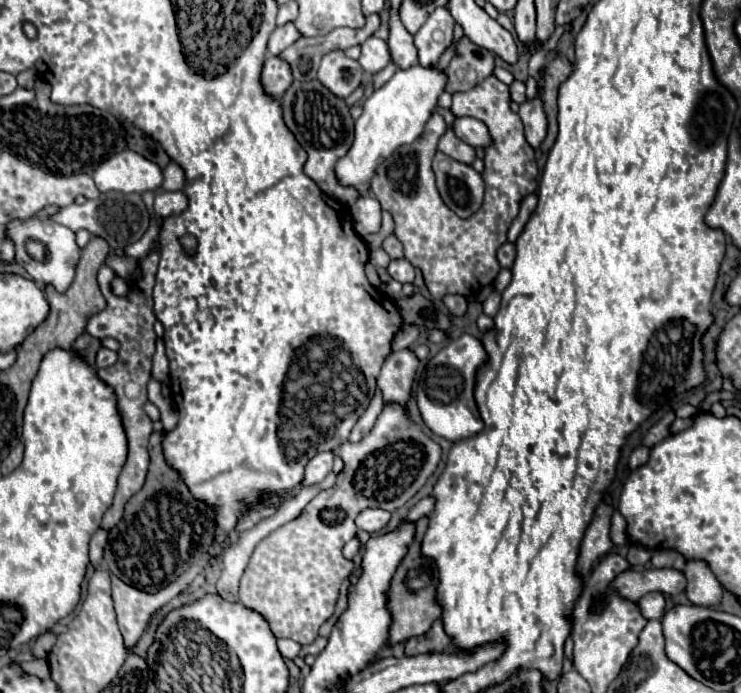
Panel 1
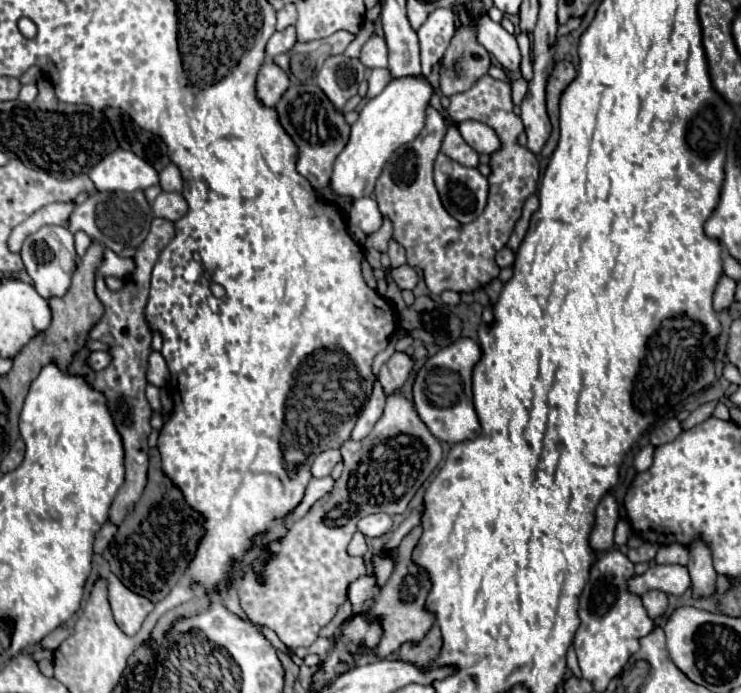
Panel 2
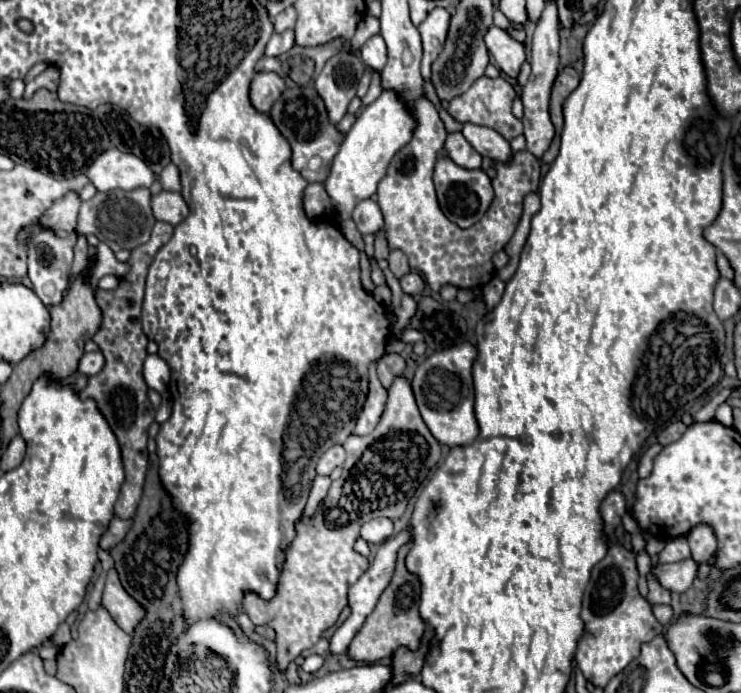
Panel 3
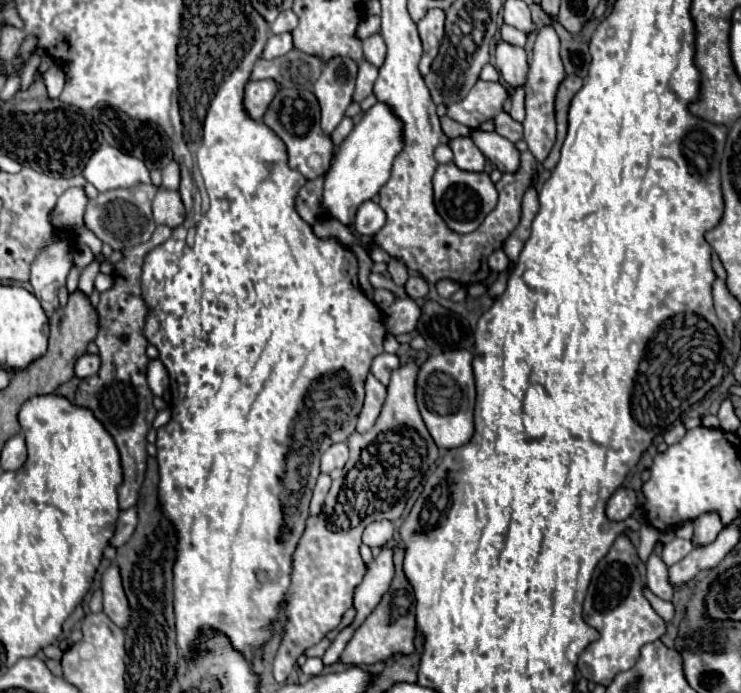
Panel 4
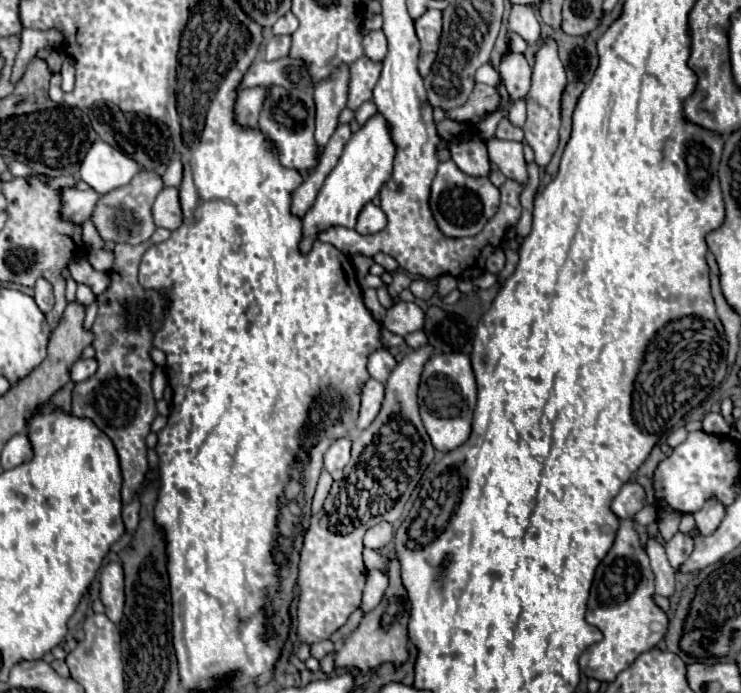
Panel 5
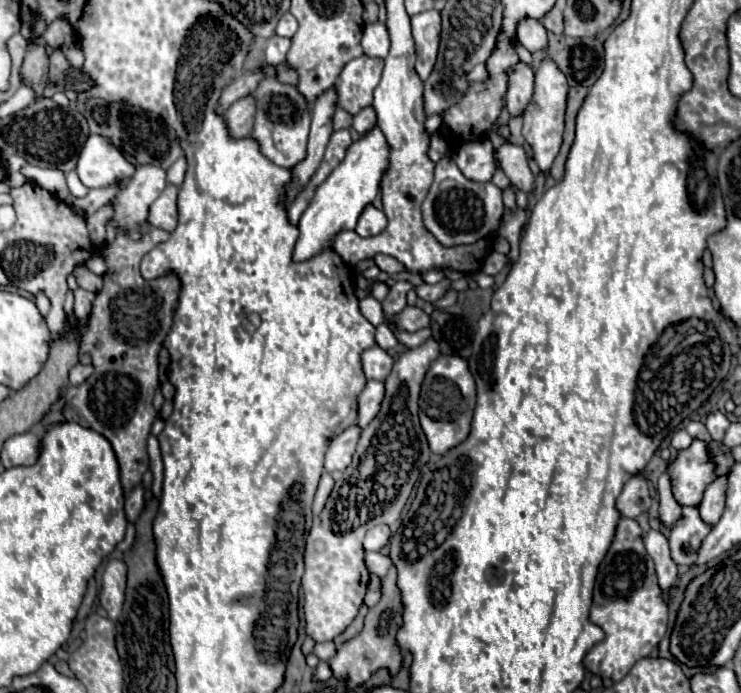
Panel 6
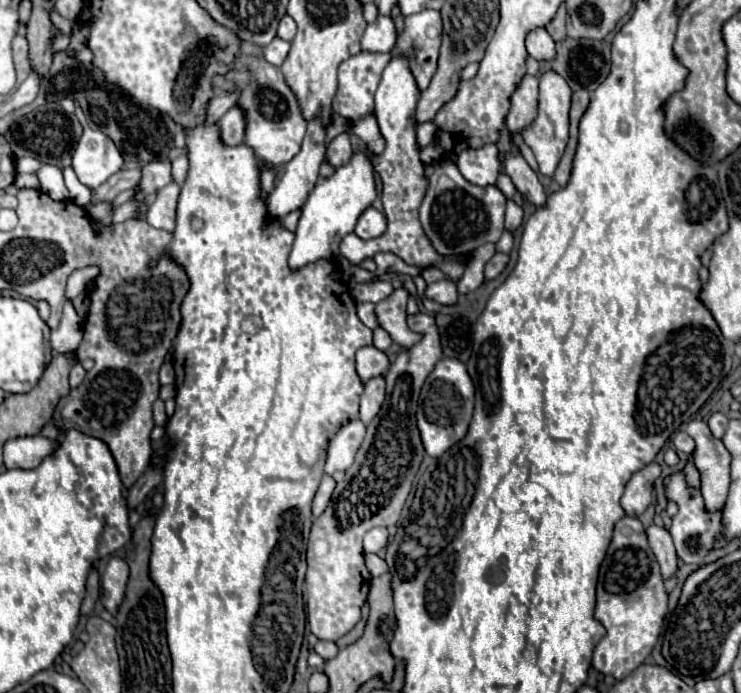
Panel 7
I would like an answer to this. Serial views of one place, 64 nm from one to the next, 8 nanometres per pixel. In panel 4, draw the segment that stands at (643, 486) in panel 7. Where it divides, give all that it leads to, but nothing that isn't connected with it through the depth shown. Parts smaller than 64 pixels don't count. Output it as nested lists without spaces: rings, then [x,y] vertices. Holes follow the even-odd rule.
[[[618,488],[612,498],[608,500],[608,508],[606,508],[606,516],[610,520],[622,522],[626,518],[632,516],[632,512],[638,508],[638,498],[636,492],[630,488]]]

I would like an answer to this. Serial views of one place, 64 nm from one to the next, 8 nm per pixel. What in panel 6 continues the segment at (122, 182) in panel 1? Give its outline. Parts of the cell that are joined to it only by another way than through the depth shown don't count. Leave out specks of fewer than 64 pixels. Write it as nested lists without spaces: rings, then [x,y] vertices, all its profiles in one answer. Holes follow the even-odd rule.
[[[90,134],[80,148],[76,174],[84,186],[102,188],[118,178],[132,176],[134,166],[108,138],[100,134]]]

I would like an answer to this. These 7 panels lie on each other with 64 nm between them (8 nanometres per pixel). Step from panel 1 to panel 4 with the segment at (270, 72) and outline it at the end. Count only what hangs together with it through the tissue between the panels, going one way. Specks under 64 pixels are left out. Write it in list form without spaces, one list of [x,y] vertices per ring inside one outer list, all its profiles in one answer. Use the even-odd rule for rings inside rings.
[[[258,80],[258,82],[248,82],[244,88],[244,110],[252,120],[260,120],[276,94],[278,84],[274,80]]]

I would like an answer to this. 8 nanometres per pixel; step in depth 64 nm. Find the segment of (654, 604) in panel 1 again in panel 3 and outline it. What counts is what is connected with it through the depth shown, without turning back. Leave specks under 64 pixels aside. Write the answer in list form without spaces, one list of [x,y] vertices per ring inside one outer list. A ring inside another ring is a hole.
[[[648,572],[648,602],[650,604],[670,604],[670,592],[658,582],[654,572]]]

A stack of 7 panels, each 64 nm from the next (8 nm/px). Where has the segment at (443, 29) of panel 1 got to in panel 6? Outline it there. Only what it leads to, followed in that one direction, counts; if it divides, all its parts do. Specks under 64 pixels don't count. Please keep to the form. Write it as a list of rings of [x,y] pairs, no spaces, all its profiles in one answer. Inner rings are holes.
[[[426,10],[410,18],[412,22],[412,38],[416,44],[416,72],[422,82],[428,80],[440,42],[440,12]]]

